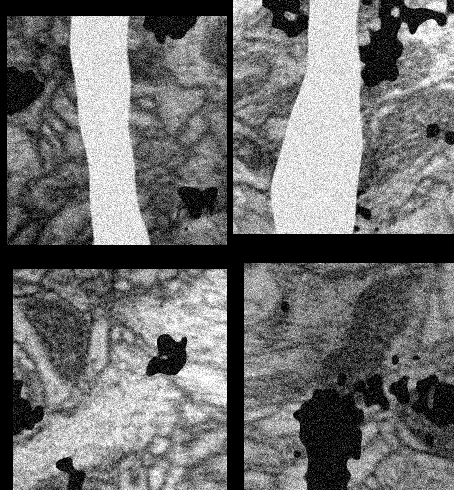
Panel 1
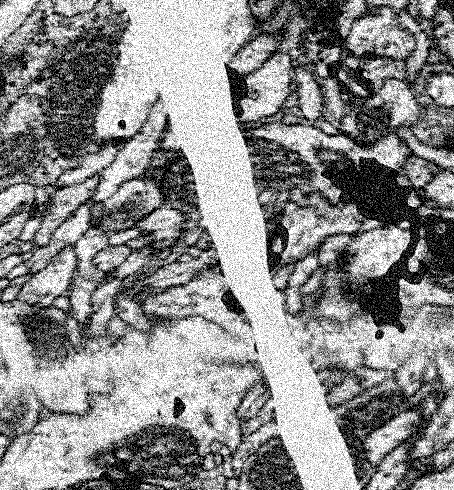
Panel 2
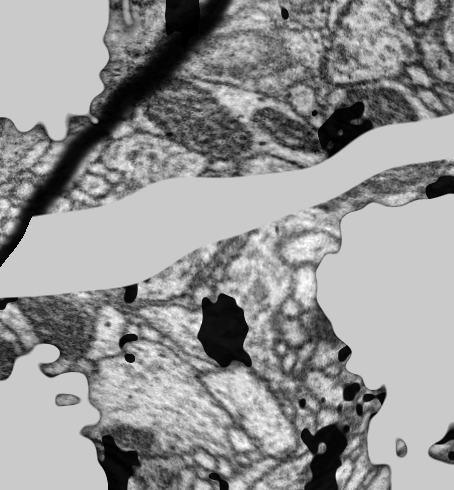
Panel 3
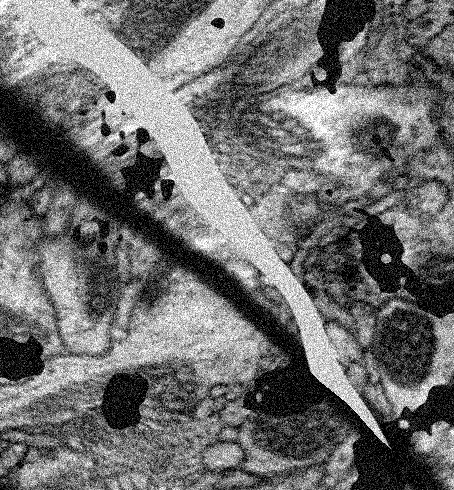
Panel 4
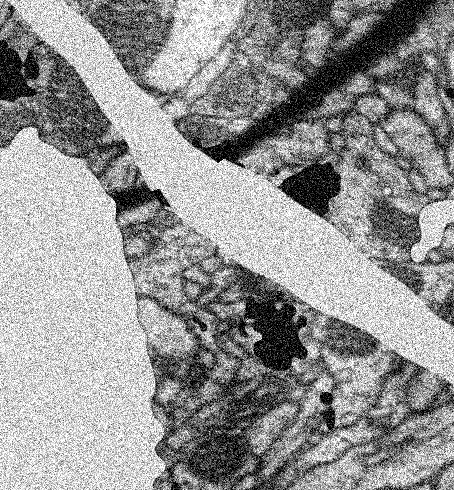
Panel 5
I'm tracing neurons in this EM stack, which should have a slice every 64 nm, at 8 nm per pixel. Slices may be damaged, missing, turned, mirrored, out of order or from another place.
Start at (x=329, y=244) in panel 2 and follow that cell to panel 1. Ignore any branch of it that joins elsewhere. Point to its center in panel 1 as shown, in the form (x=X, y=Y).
(x=59, y=36)

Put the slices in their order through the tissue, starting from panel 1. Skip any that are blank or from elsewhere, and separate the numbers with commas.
1, 3, 5, 2, 4

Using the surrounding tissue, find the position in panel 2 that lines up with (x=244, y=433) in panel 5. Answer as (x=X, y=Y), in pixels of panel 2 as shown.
(x=357, y=445)

